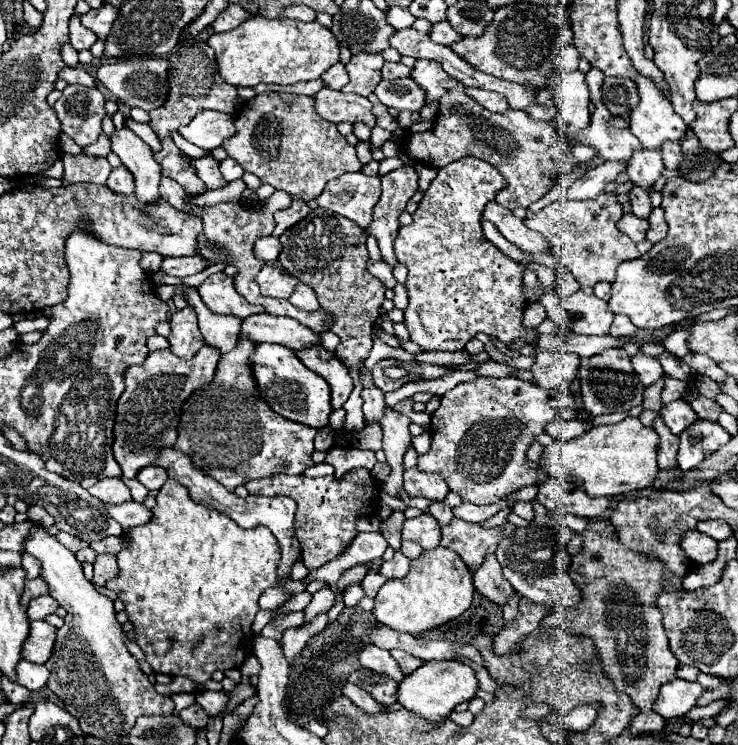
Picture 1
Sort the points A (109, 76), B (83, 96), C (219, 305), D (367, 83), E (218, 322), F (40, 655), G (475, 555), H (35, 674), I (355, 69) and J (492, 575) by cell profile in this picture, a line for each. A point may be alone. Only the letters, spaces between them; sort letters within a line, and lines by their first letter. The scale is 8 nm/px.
A
B
C
D I
E
F
G
H
J

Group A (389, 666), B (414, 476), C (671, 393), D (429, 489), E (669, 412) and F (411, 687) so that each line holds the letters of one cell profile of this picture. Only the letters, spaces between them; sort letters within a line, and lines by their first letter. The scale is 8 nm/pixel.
A
B D
C
E
F

